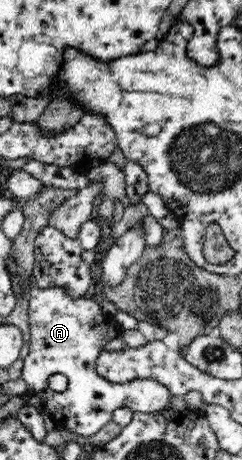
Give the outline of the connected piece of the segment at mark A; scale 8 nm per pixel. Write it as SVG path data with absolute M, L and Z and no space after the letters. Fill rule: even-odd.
M30 277L28 321L30 324L29 352L23 363L21 377L27 383L28 391L41 399L40 408L50 410L58 429L68 429L72 433L90 437L94 433L98 433L112 419L112 413L118 407L126 406L133 412L154 413L162 411L170 403L173 396L172 392L152 378L114 383L98 374L96 361L102 350L120 352L128 345L122 339L124 329L114 320L114 316L104 314L98 302L93 298L86 298L85 296L74 298L72 294L68 294L66 288L60 286L40 288L34 282L34 278ZM54 373L62 373L68 378L65 391L56 392L48 386L48 377Z

